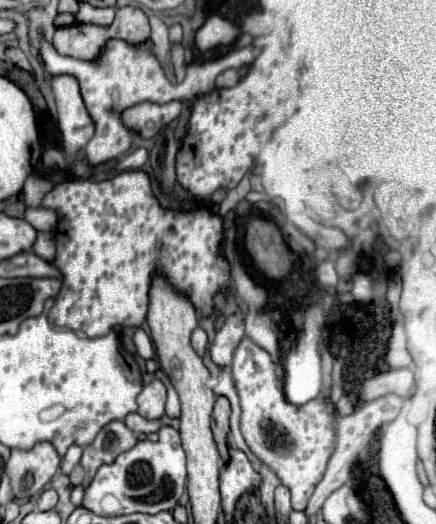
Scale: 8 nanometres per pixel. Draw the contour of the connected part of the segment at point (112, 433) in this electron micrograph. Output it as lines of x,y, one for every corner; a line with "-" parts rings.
114,420
114,422
106,424
98,432
96,440
88,448
84,448
84,454
82,454
84,480
82,480
80,486
86,490
90,480
94,478
94,472
102,464
112,464
118,454
130,450
136,442
138,442
138,438
134,436
134,432
124,422

